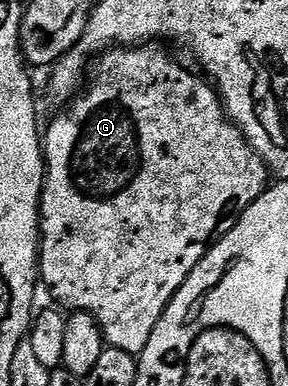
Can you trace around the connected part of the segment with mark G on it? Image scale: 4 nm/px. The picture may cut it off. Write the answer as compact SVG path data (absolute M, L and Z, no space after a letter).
M139 44L129 48L111 48L93 63L88 85L69 103L63 114L58 114L44 130L46 155L46 183L42 186L42 221L40 223L40 282L50 289L59 307L70 312L91 314L100 324L107 347L115 346L124 352L140 356L152 336L152 328L164 316L172 296L182 287L184 280L200 264L200 260L216 239L223 238L238 222L249 206L268 189L268 167L262 157L250 146L241 130L230 121L222 105L222 96L201 73L193 74L158 44Z

